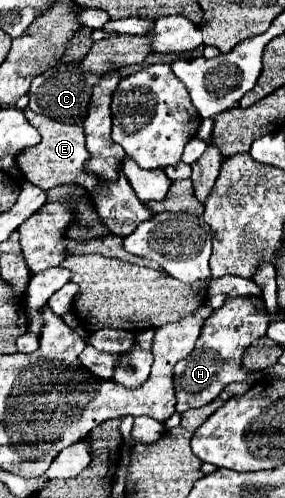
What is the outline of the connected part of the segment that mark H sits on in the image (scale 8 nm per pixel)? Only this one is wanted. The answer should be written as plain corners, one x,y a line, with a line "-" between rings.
255,295
251,297
231,297
221,309
213,311
201,327
201,337
197,339
195,349
175,365
173,387
177,397
177,411
187,411
211,403
229,383
263,377
263,373
251,373
241,367
241,357
245,349
253,341
263,337
269,327
267,311
259,311

